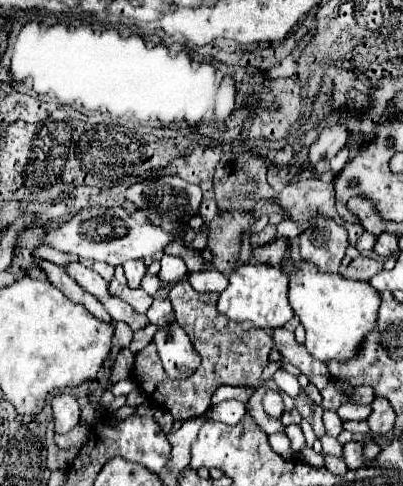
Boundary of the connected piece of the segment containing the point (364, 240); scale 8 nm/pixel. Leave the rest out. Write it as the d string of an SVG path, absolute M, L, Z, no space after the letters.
M363 232L353 246L355 246L359 252L371 252L371 250L373 250L373 242L375 242L375 236L369 234L369 232Z

